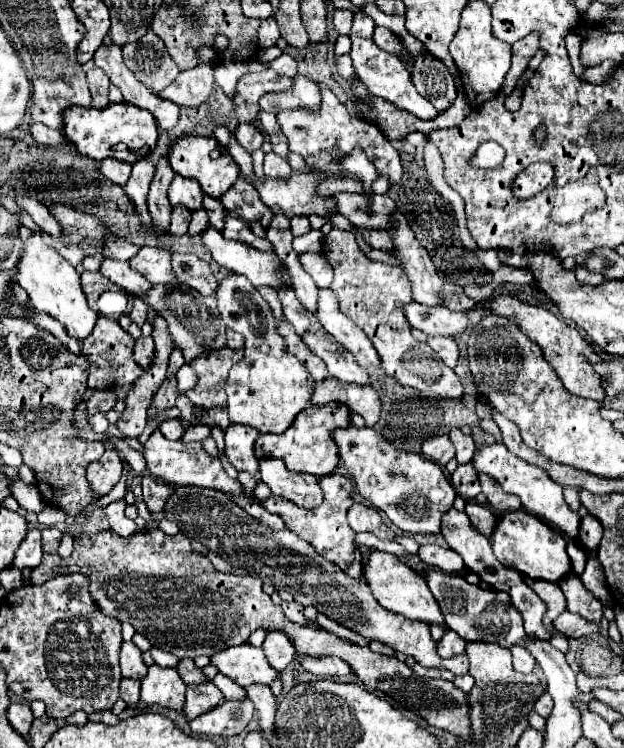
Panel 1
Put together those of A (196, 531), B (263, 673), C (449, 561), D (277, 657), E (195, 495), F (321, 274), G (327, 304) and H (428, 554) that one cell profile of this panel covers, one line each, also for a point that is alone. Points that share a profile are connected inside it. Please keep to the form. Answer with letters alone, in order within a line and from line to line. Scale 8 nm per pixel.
A E
B
C H
D
F
G

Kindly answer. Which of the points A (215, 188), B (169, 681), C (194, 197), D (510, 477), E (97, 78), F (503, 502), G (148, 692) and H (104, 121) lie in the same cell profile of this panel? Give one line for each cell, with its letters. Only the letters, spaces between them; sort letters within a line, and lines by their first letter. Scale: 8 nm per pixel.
A
B G
C
D
E
F
H

